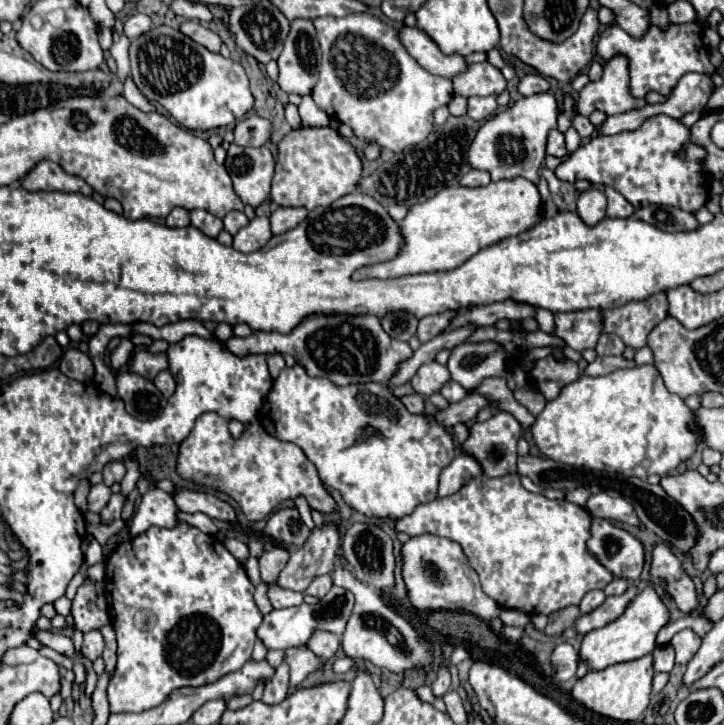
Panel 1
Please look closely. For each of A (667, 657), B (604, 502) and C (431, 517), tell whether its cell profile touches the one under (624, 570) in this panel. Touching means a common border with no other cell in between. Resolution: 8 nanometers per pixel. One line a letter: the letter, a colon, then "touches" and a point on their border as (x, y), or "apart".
A: apart
B: touches (604, 518)
C: touches (592, 555)

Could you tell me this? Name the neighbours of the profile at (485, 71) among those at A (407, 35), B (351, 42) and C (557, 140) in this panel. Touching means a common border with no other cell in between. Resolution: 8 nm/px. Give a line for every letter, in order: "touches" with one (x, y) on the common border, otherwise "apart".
A: touches (461, 72)
B: touches (452, 86)
C: apart

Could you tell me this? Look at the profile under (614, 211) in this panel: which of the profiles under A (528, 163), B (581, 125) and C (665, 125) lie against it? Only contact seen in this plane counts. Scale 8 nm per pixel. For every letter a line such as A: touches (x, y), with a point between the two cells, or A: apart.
A: apart
B: apart
C: touches (621, 194)

